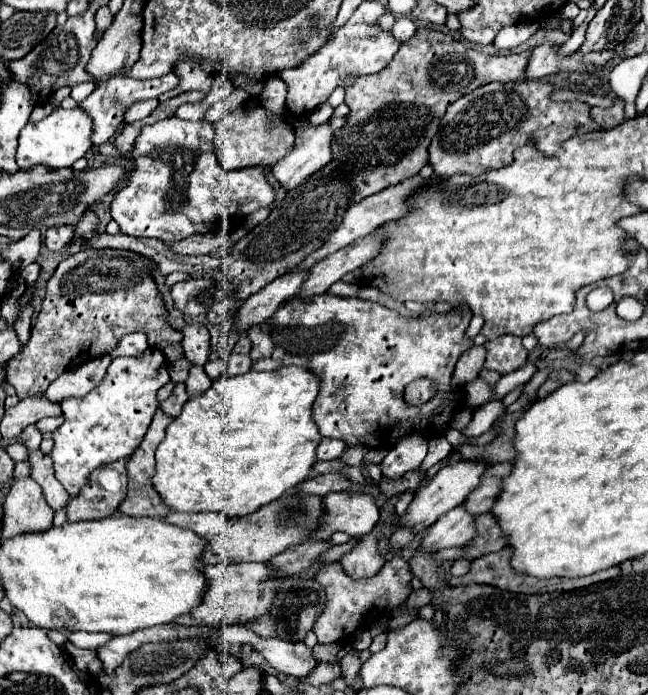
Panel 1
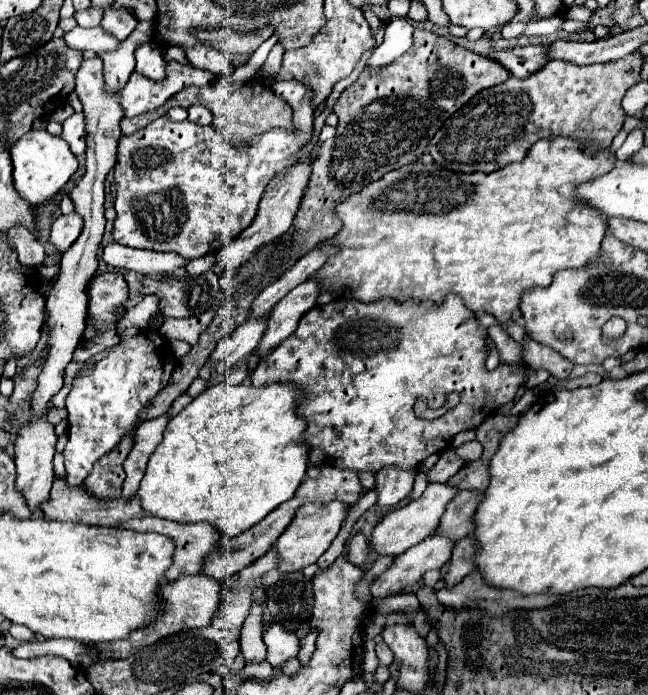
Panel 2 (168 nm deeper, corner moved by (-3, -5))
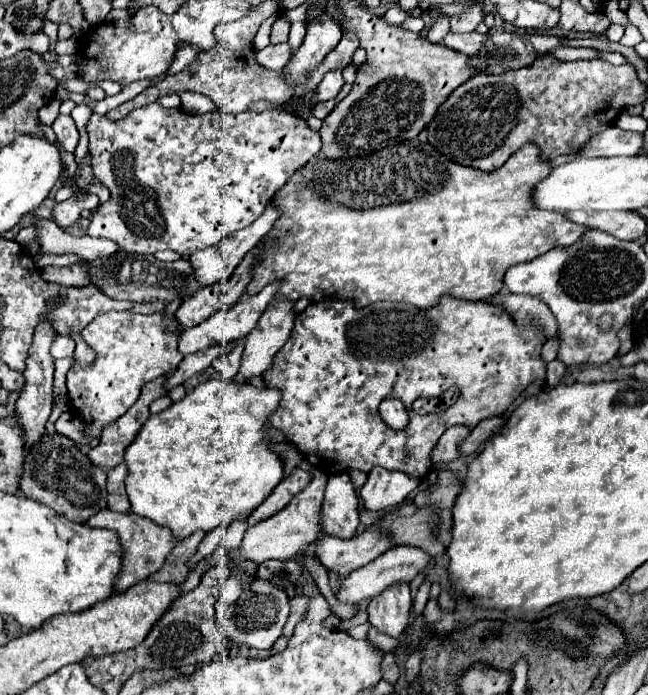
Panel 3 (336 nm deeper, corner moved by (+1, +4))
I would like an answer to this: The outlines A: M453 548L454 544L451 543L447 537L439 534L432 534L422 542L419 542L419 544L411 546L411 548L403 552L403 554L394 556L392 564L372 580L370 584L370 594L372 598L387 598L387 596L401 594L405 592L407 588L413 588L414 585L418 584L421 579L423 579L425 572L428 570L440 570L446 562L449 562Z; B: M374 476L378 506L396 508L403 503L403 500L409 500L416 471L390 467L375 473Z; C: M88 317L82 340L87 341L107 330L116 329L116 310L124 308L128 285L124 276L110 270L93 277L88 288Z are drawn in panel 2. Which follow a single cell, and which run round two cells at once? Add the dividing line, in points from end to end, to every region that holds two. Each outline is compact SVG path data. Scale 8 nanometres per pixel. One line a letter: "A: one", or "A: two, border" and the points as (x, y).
A: one
B: one
C: one

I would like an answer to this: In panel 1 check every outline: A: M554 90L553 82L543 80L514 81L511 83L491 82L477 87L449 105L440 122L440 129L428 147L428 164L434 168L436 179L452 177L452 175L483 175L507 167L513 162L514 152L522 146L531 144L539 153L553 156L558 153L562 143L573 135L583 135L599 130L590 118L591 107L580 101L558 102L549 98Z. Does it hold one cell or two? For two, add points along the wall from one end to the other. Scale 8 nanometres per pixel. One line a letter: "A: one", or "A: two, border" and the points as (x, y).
A: one

